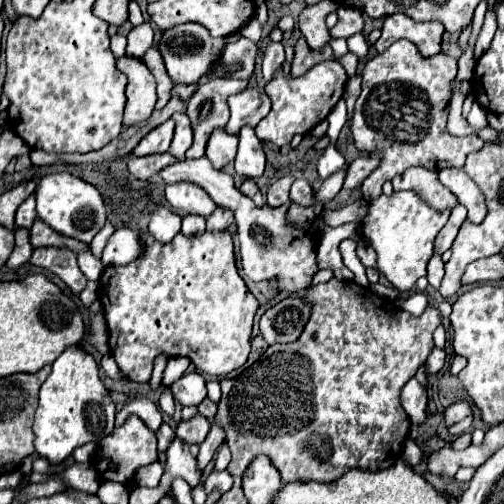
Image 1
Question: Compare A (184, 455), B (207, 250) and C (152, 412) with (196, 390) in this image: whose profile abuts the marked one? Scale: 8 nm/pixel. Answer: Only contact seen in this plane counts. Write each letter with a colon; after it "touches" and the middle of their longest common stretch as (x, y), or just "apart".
A: apart
B: touches (201, 373)
C: apart

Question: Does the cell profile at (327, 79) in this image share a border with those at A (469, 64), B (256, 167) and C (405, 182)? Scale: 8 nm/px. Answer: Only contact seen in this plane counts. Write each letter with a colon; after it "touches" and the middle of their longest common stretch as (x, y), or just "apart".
A: apart
B: touches (257, 135)
C: apart

